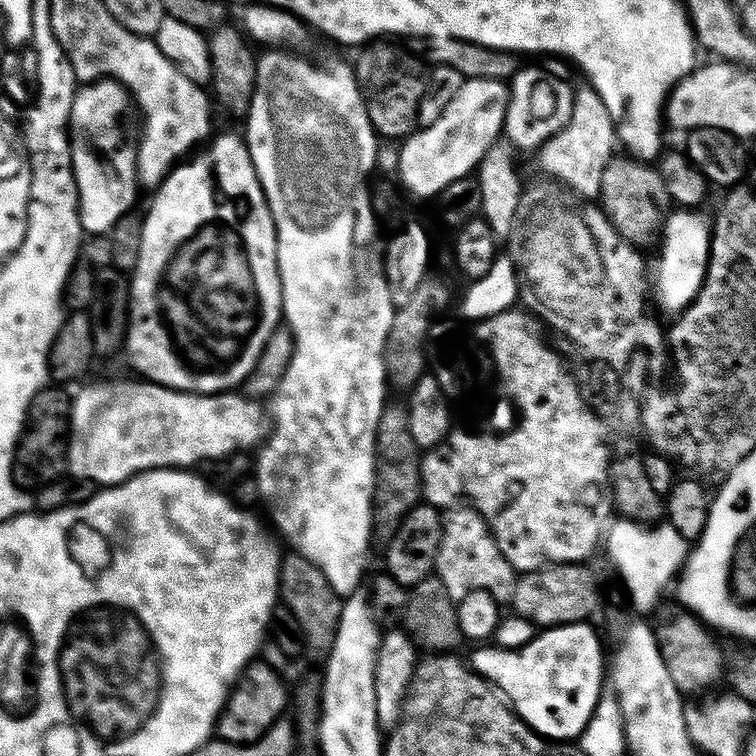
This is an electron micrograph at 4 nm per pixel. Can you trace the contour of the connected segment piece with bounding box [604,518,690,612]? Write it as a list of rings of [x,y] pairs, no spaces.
[[[616,518],[609,523],[604,536],[606,544],[609,544],[609,546],[620,556],[621,563],[618,568],[621,574],[629,581],[628,590],[631,596],[630,600],[633,608],[638,612],[650,612],[655,608],[662,596],[662,591],[668,586],[669,588],[671,587],[672,581],[670,582],[669,578],[673,575],[674,578],[677,575],[677,572],[687,561],[690,552],[687,541],[684,541],[682,537],[671,528],[664,528],[654,530],[650,533],[646,531],[649,529],[646,529],[637,521],[627,518]]]

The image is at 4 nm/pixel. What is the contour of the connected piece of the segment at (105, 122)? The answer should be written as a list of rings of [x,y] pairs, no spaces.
[[[100,78],[97,79],[95,82],[88,82],[85,83],[83,86],[77,87],[76,95],[73,98],[72,112],[69,114],[67,127],[70,129],[70,133],[72,132],[72,146],[70,146],[71,170],[73,176],[74,190],[77,190],[76,196],[78,199],[80,199],[80,210],[78,210],[79,224],[81,226],[81,229],[83,229],[85,233],[111,233],[116,227],[117,222],[121,220],[124,215],[133,211],[134,207],[132,207],[132,203],[134,203],[136,200],[136,188],[138,189],[138,177],[136,174],[138,153],[138,144],[136,139],[138,136],[138,124],[136,128],[136,118],[138,122],[138,112],[137,109],[134,107],[133,97],[130,95],[128,89],[125,88],[119,80],[114,80],[111,78]]]

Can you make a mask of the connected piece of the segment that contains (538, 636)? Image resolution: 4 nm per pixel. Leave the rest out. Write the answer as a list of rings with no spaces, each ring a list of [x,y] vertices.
[[[591,623],[560,624],[557,628],[537,631],[532,639],[519,650],[495,650],[496,652],[476,652],[470,659],[471,667],[487,678],[538,735],[553,742],[572,742],[583,737],[584,730],[591,722],[597,697],[587,696],[588,688],[596,688],[606,680],[606,656],[600,649],[600,636],[591,628]]]

